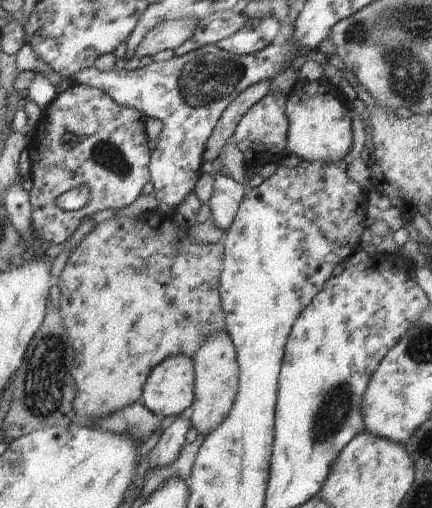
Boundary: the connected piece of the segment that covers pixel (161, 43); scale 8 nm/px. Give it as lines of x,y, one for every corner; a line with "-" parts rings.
184,17
184,19
158,23
142,39
142,43
138,45
134,57
153,57
161,51
174,50
180,47
182,43
192,38
192,31
196,29
198,21
199,19
196,19
196,17

